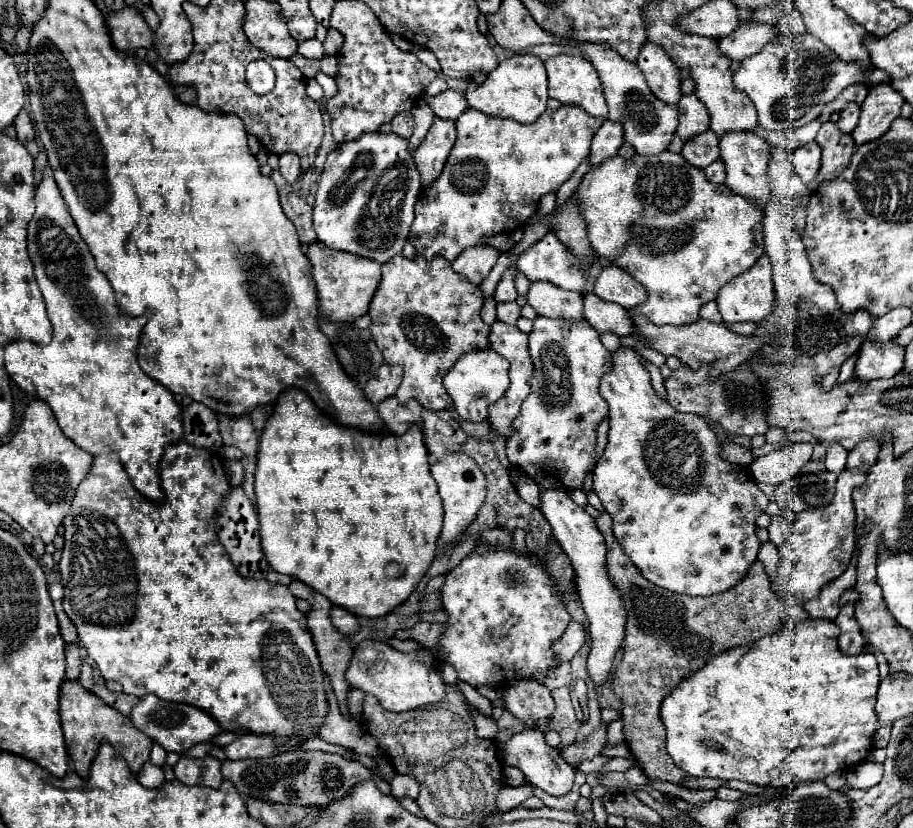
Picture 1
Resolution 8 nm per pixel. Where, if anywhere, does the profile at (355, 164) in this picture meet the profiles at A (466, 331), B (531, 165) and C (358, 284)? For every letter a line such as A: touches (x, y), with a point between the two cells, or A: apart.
A: touches (391, 258)
B: touches (413, 213)
C: touches (348, 252)

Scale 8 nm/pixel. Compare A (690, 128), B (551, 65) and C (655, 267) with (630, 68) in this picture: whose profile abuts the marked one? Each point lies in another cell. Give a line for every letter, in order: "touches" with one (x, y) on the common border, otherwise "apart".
A: touches (677, 118)
B: touches (600, 83)
C: touches (651, 155)

